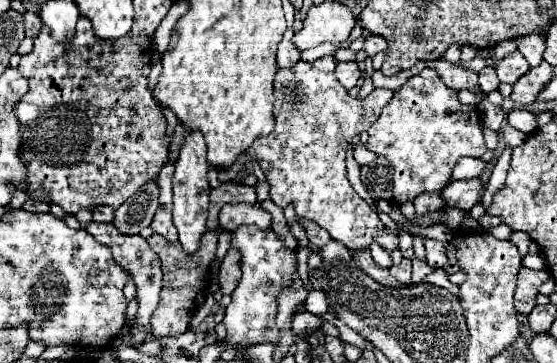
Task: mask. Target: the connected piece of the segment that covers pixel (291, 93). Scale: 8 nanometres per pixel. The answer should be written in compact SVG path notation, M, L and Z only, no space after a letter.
M332 55L320 57L312 63L298 61L290 69L278 69L274 79L274 131L262 139L256 139L252 145L252 151L256 153L256 161L260 163L266 181L270 185L270 199L278 207L286 207L288 203L294 205L296 213L300 217L316 221L320 227L324 227L332 239L344 243L348 249L358 251L366 249L372 241L376 241L386 251L398 249L398 235L386 229L378 215L372 211L372 207L356 195L348 181L346 173L346 147L352 137L366 131L378 117L382 107L392 99L390 89L374 89L366 99L352 99L344 87L334 77L334 65L336 59Z

